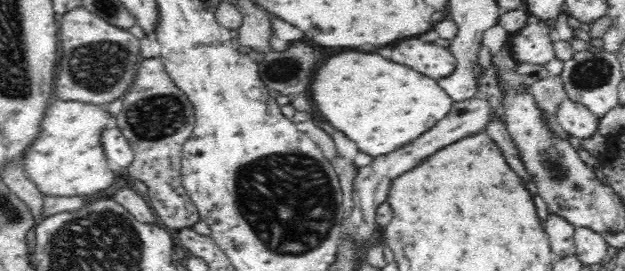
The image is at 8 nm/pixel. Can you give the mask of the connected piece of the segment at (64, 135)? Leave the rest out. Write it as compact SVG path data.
M60 98L52 101L44 117L44 133L40 133L40 139L32 145L32 151L27 152L22 163L42 196L92 195L109 188L117 175L109 167L104 153L103 133L114 126L114 117L107 105Z

